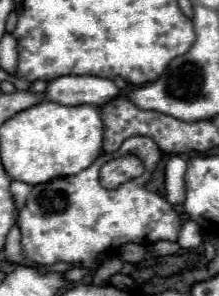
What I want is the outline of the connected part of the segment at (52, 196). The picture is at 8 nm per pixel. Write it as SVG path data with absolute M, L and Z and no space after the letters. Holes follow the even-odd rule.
M129 137L121 149L115 155L107 155L103 153L91 167L87 167L85 171L81 171L79 175L73 177L63 177L63 179L53 179L45 185L35 185L27 197L25 207L19 213L19 227L21 227L21 245L25 251L25 257L31 263L37 265L53 265L57 261L67 261L67 263L77 263L81 267L91 267L95 263L95 257L99 253L107 253L107 251L117 251L117 247L135 241L135 243L155 243L159 239L169 239L175 241L177 233L181 229L181 219L175 213L175 209L157 193L147 191L145 183L151 179L151 173L157 165L161 157L161 151L157 149L157 145L153 143L153 139L149 137ZM123 155L137 155L143 165L145 165L145 173L133 181L123 183L117 189L103 189L99 183L99 169L101 165L105 165L107 161L115 159L115 157L123 157Z

